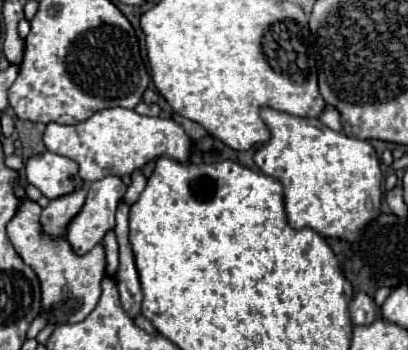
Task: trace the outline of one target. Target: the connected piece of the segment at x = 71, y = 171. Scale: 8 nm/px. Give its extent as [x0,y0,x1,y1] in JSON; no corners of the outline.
[24,152,84,200]

